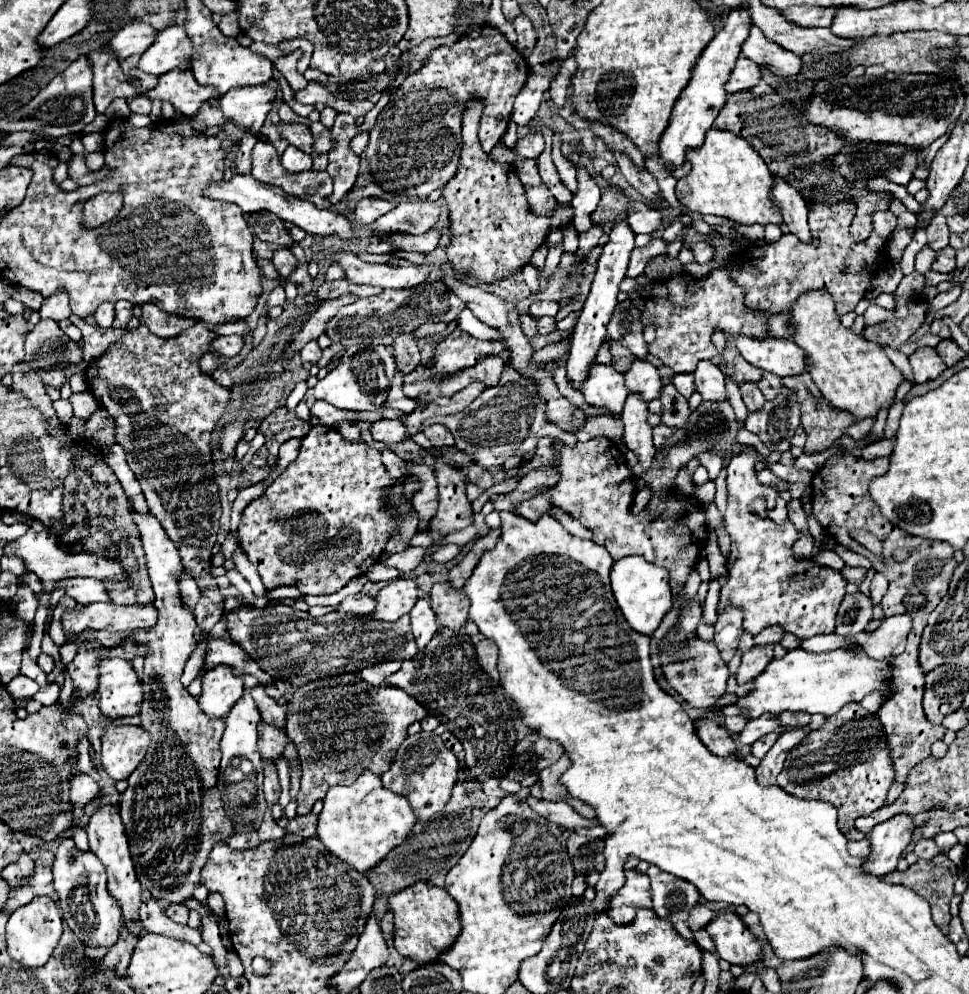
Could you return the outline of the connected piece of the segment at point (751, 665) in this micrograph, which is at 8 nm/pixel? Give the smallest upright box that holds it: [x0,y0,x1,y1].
[736,644,774,684]

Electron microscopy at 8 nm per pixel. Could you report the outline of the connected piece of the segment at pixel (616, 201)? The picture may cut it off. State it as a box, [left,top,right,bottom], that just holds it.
[590,186,662,234]

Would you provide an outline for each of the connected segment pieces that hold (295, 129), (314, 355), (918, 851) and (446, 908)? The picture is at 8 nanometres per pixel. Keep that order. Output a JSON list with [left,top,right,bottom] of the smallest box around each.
[[276,122,312,154],[300,340,322,362],[914,840,940,860],[388,880,460,964]]

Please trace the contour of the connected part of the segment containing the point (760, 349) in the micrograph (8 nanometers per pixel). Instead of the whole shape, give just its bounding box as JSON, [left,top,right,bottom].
[730,334,806,376]

